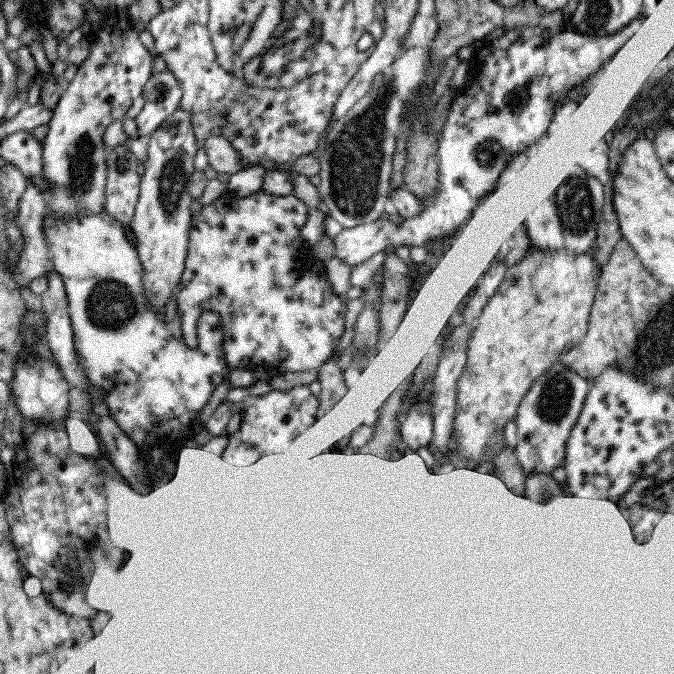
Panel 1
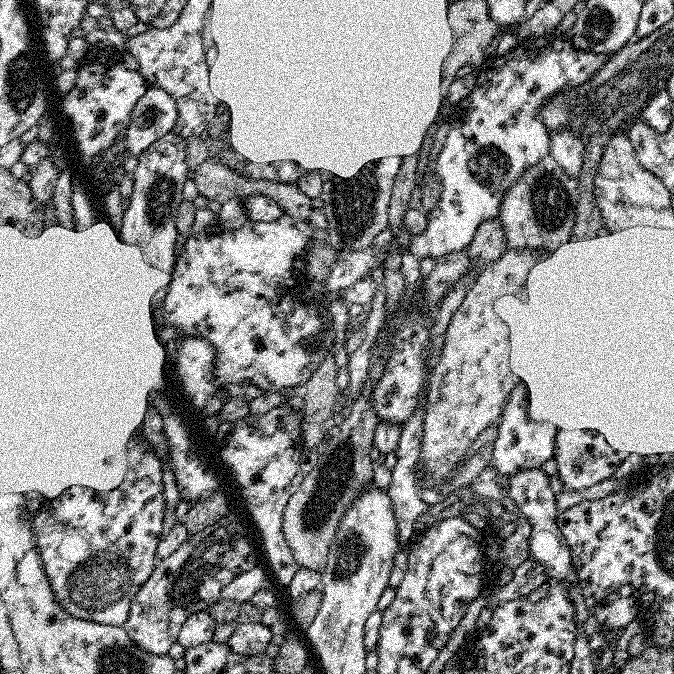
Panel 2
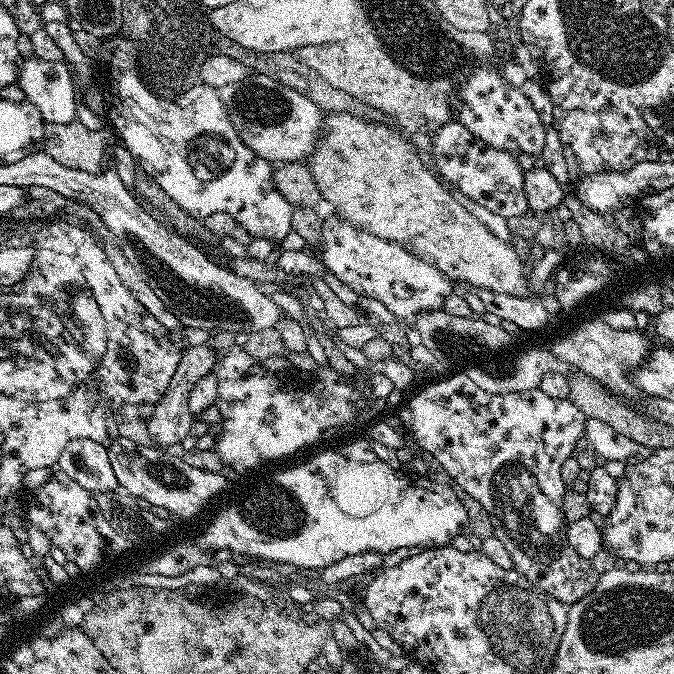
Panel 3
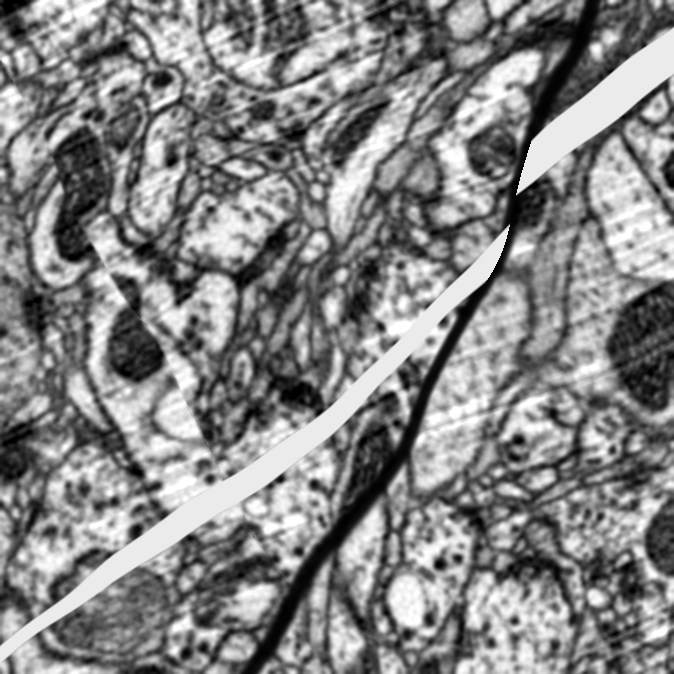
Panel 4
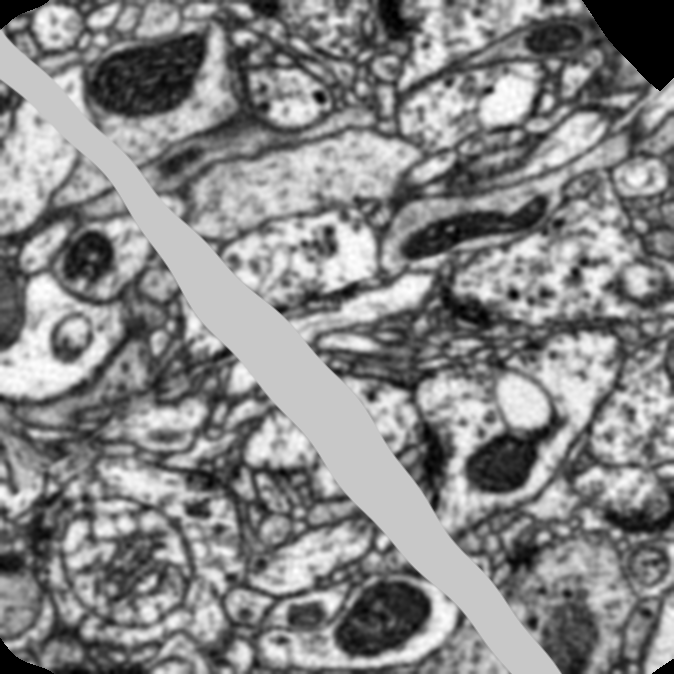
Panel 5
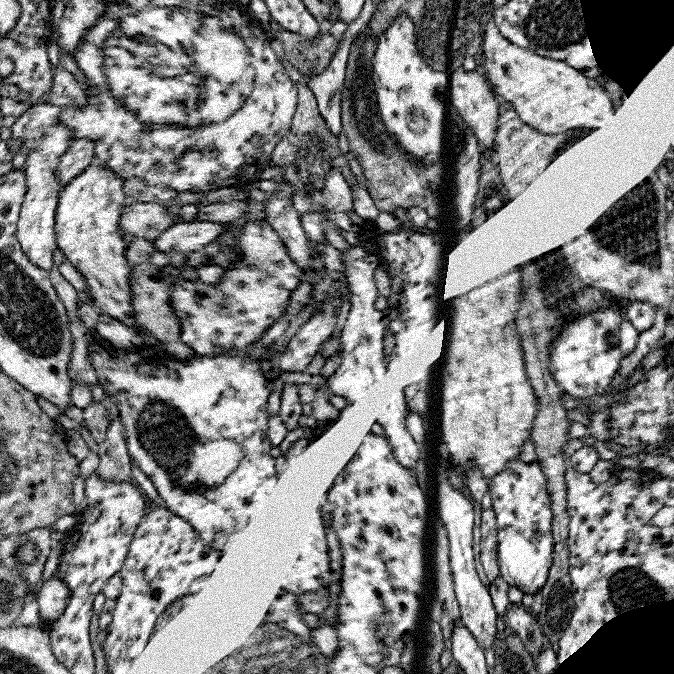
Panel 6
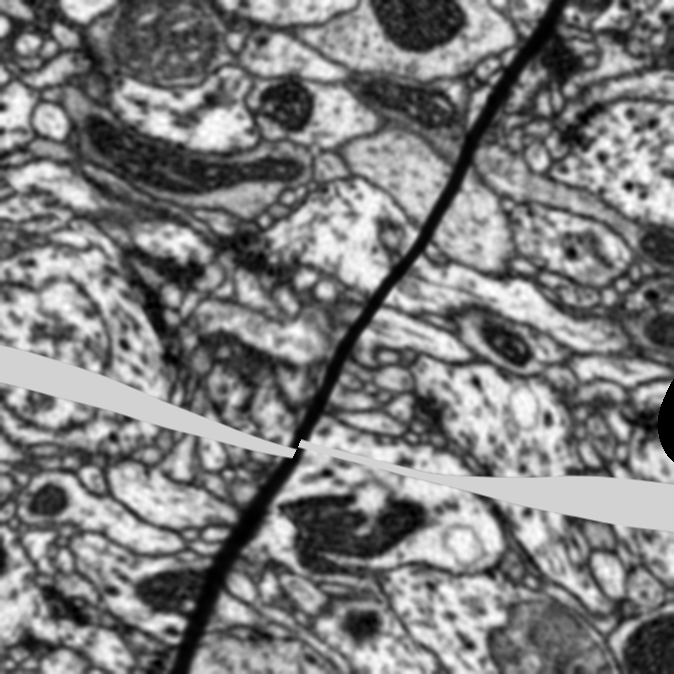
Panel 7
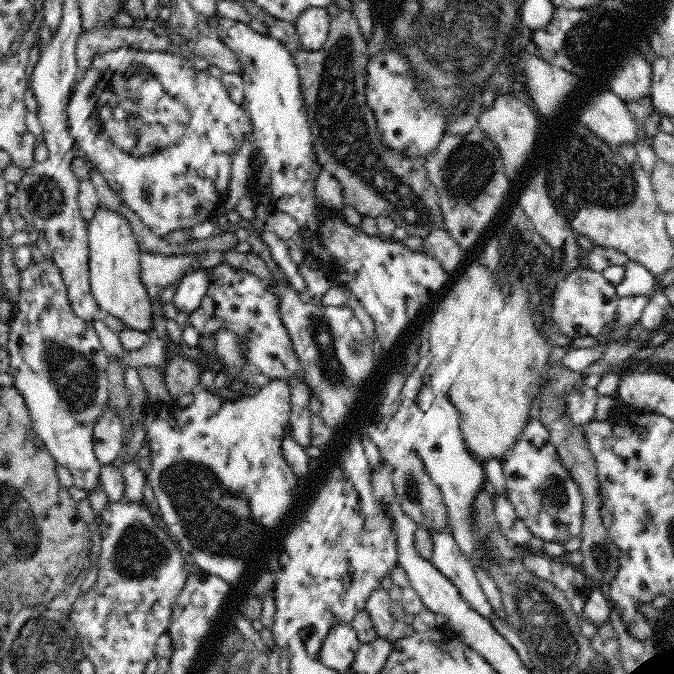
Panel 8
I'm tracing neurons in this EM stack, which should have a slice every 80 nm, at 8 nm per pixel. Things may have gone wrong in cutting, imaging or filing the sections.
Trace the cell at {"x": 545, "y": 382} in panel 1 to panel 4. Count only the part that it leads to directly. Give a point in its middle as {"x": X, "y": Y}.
{"x": 539, "y": 434}

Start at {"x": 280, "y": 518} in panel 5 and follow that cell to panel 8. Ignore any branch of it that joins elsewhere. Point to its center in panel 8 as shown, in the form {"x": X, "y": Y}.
{"x": 160, "y": 271}

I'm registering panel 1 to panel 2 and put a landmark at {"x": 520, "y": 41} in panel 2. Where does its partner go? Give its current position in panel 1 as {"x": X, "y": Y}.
{"x": 519, "y": 29}

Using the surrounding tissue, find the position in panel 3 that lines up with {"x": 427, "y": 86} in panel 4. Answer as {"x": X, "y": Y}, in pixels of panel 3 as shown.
{"x": 129, "y": 205}

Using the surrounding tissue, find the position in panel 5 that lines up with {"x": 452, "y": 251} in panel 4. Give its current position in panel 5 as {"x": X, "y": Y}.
{"x": 167, "y": 299}

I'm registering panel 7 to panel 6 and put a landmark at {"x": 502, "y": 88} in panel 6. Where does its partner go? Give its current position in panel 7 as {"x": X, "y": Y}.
{"x": 280, "y": 22}

